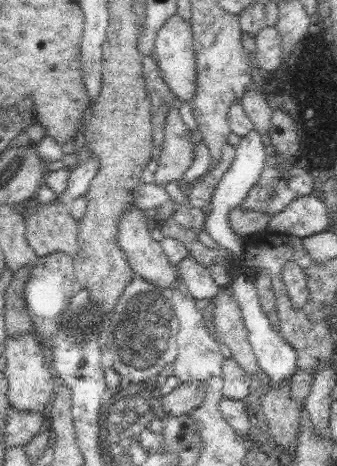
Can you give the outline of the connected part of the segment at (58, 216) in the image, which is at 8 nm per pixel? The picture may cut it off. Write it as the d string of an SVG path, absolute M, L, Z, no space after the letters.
M57 200L51 204L37 204L29 214L25 214L25 238L39 258L49 256L59 250L75 260L75 256L79 254L79 244L77 244L79 228L77 226L79 222L71 218L69 208L61 206Z

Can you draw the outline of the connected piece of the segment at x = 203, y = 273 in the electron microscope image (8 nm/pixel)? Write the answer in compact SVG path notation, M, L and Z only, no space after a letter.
M185 256L177 264L177 278L179 278L181 288L185 288L189 296L195 300L203 300L203 298L213 300L219 292L219 286L209 276L209 268L201 266L191 256Z

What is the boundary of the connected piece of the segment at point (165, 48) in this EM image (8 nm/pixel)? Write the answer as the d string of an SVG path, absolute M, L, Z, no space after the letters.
M177 14L167 18L165 24L159 28L155 38L155 52L157 56L157 72L161 74L167 88L179 98L179 102L191 102L197 92L197 64L195 64L195 52L193 52L193 32L191 24L183 22Z

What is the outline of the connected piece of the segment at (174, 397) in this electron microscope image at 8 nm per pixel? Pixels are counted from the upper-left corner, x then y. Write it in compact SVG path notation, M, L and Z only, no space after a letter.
M201 382L179 384L175 390L171 390L161 398L161 408L171 416L183 416L195 410L203 402L203 396L205 396L205 390Z

